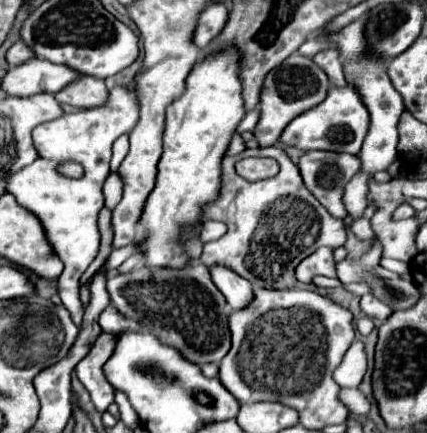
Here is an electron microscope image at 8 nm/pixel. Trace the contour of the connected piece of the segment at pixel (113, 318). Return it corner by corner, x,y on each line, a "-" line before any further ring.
108,306
100,318
98,318
98,324
102,328
102,332
110,332
110,334
122,334
122,332
128,332
128,330
140,330
132,320
124,318
114,306

